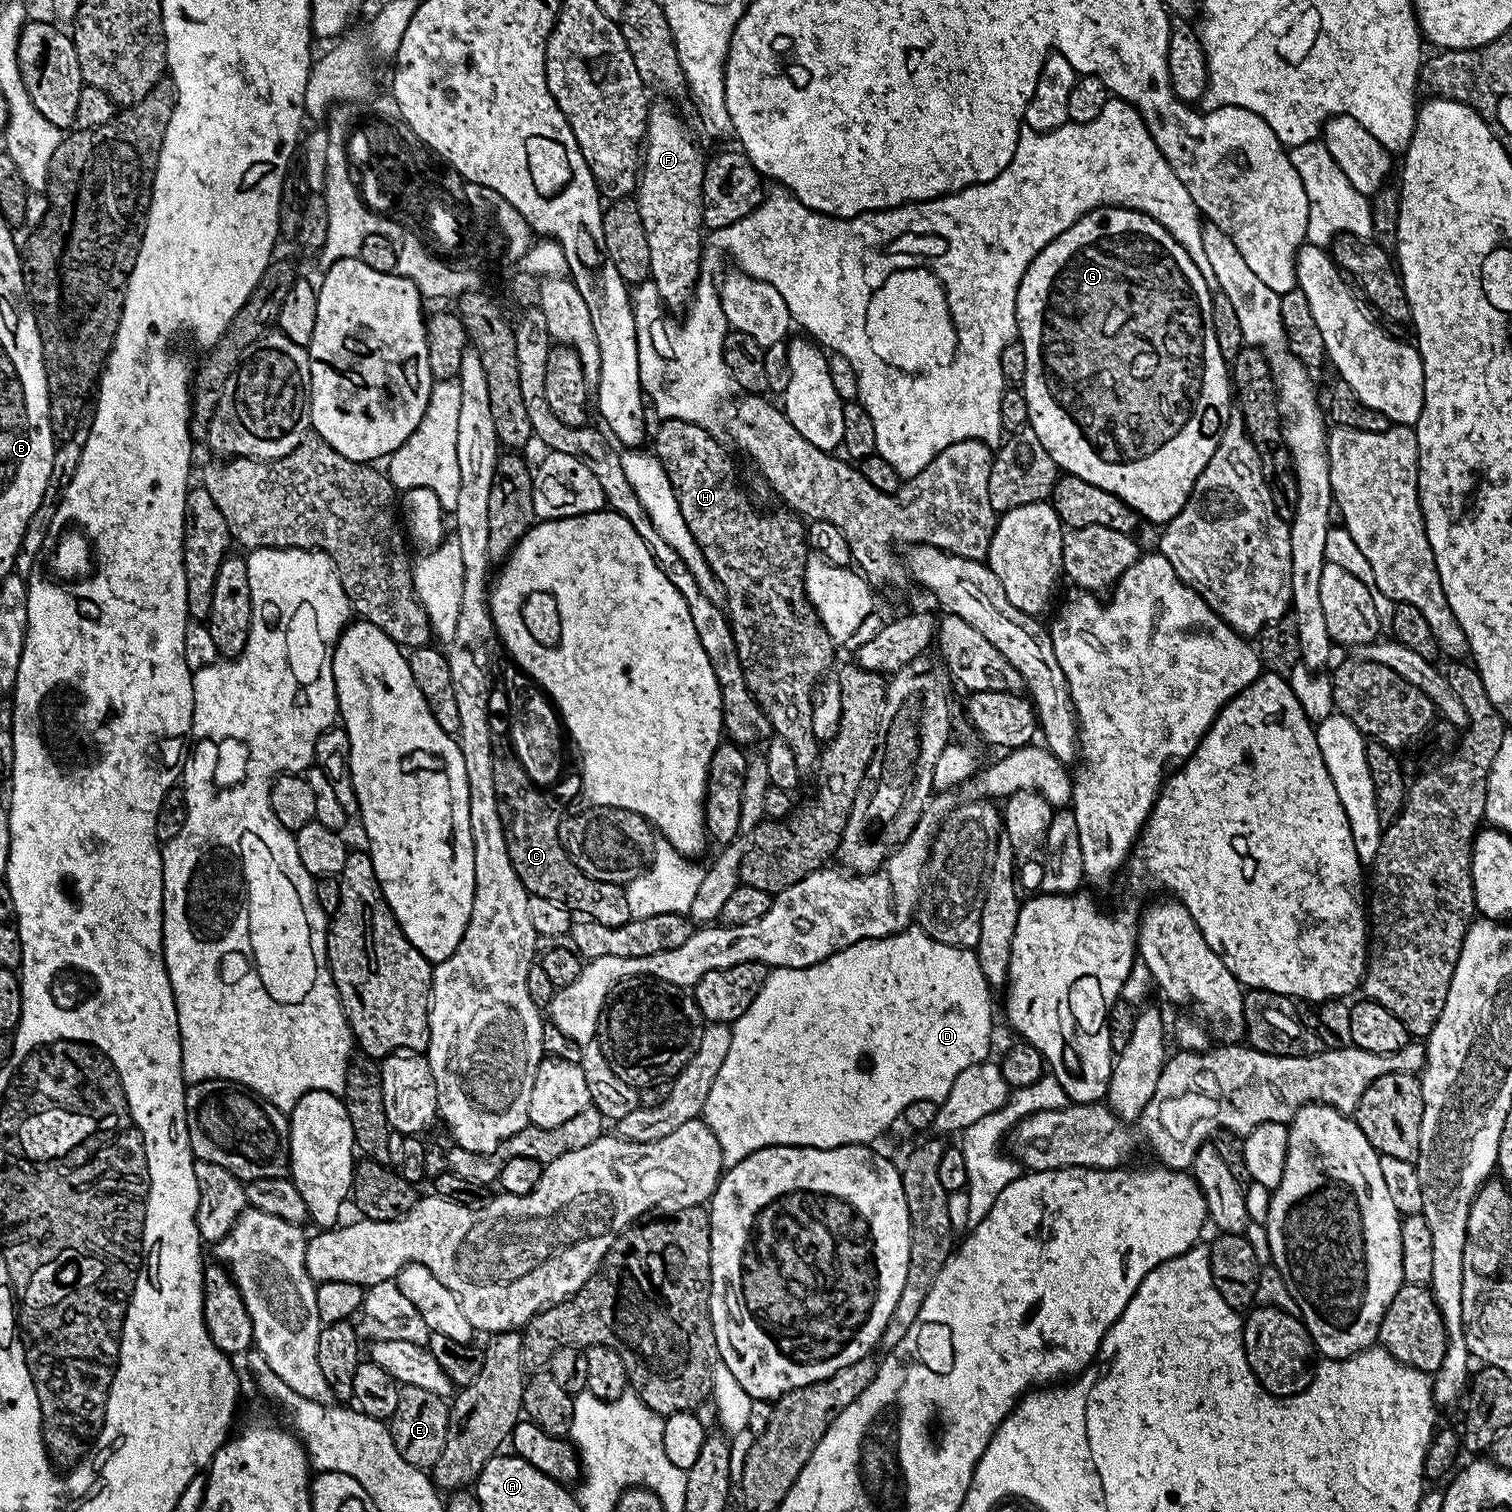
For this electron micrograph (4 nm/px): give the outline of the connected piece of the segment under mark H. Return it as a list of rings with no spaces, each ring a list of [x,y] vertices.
[[[665,420],[659,421],[660,429],[656,432],[656,448],[654,447],[654,455],[660,464],[666,470],[670,486],[674,490],[674,494],[678,498],[678,506],[682,518],[686,522],[686,526],[690,530],[690,534],[694,538],[694,542],[700,547],[700,552],[704,556],[704,561],[710,566],[710,570],[716,576],[716,583],[722,589],[723,599],[728,599],[726,603],[726,615],[728,622],[732,626],[732,637],[736,643],[736,653],[740,659],[740,664],[744,667],[744,677],[748,689],[752,691],[752,697],[756,699],[756,705],[764,712],[764,716],[770,722],[772,732],[782,741],[786,742],[786,746],[790,746],[790,750],[794,754],[794,766],[798,766],[798,774],[802,778],[808,778],[815,773],[820,767],[820,750],[821,741],[816,739],[814,730],[814,710],[812,709],[812,691],[818,681],[829,671],[828,668],[832,664],[832,648],[834,642],[830,638],[830,634],[826,631],[823,624],[816,617],[816,610],[808,600],[808,596],[804,592],[804,567],[810,559],[810,549],[808,547],[808,538],[806,535],[806,524],[801,517],[797,516],[791,510],[779,510],[780,512],[772,512],[769,516],[763,516],[762,513],[756,512],[754,505],[748,501],[746,493],[740,489],[740,484],[736,481],[736,472],[732,469],[732,460],[728,457],[728,452],[708,433],[709,429],[702,424],[694,422],[686,422],[685,420]]]

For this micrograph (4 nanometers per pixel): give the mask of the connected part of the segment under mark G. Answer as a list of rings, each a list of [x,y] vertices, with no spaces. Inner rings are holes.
[[[1115,206],[1095,208],[1094,211],[1087,212],[1082,219],[1076,220],[1074,226],[1070,226],[1062,234],[1058,234],[1058,238],[1054,238],[1054,242],[1047,244],[1036,255],[1034,262],[1030,262],[1030,266],[1018,286],[1016,326],[1018,339],[1026,350],[1026,378],[1022,385],[1022,391],[1026,398],[1026,406],[1028,407],[1027,425],[1038,434],[1039,441],[1049,451],[1050,457],[1053,458],[1056,467],[1059,468],[1061,473],[1077,476],[1086,482],[1094,482],[1094,486],[1102,486],[1102,490],[1110,490],[1110,494],[1122,498],[1122,502],[1129,504],[1147,523],[1149,520],[1150,523],[1157,524],[1157,526],[1163,526],[1169,520],[1173,520],[1182,510],[1182,506],[1186,506],[1186,502],[1192,493],[1194,482],[1198,478],[1198,474],[1202,474],[1202,470],[1206,470],[1206,462],[1210,462],[1210,454],[1214,454],[1218,442],[1222,442],[1222,434],[1226,430],[1228,419],[1234,410],[1234,389],[1230,383],[1230,368],[1222,358],[1222,353],[1218,350],[1218,342],[1214,338],[1214,321],[1210,319],[1212,293],[1213,289],[1206,282],[1206,278],[1202,278],[1202,274],[1198,274],[1198,266],[1194,266],[1194,262],[1190,262],[1190,254],[1186,254],[1186,250],[1182,250],[1182,246],[1178,246],[1178,242],[1174,242],[1174,238],[1170,238],[1170,234],[1162,225],[1154,222],[1154,218],[1150,218],[1144,212],[1135,212],[1133,208],[1117,208]]]

